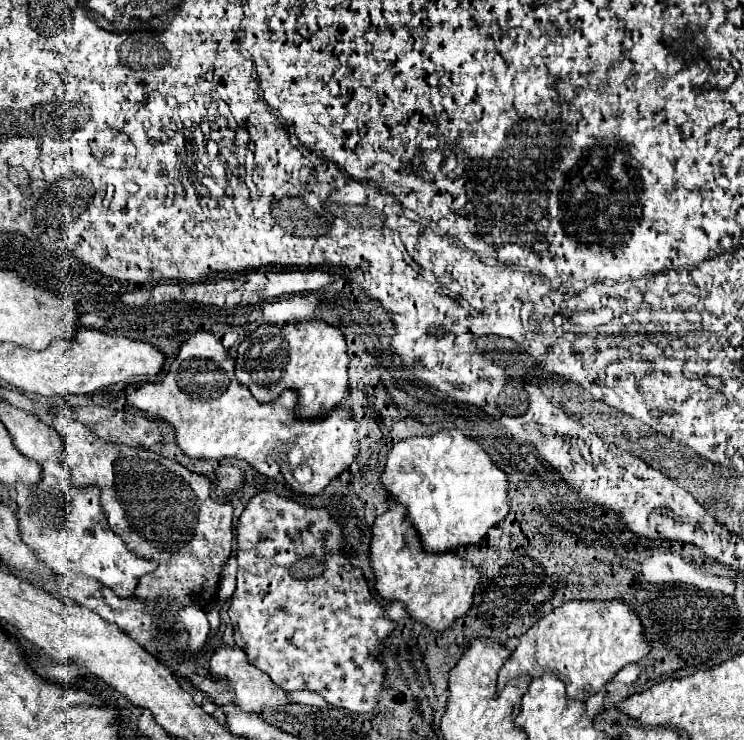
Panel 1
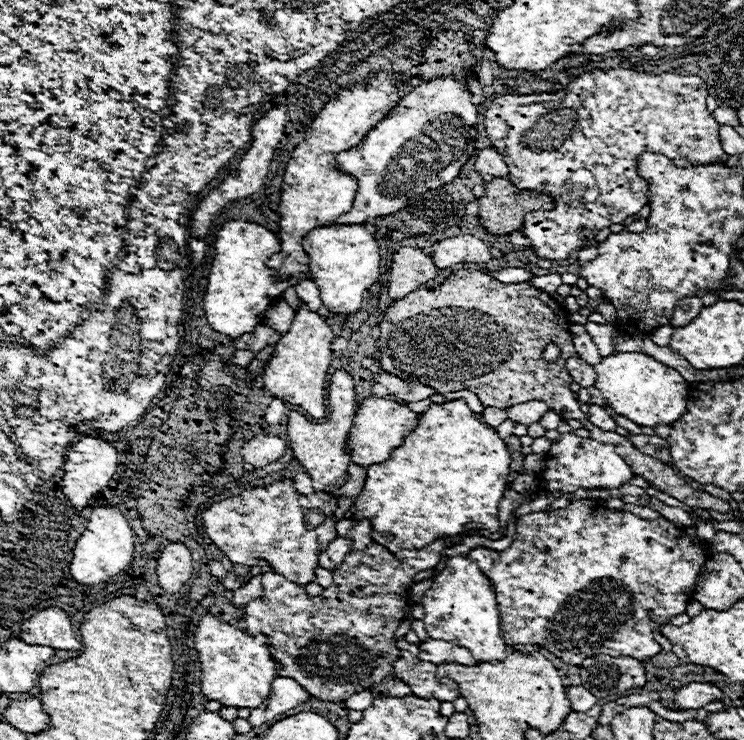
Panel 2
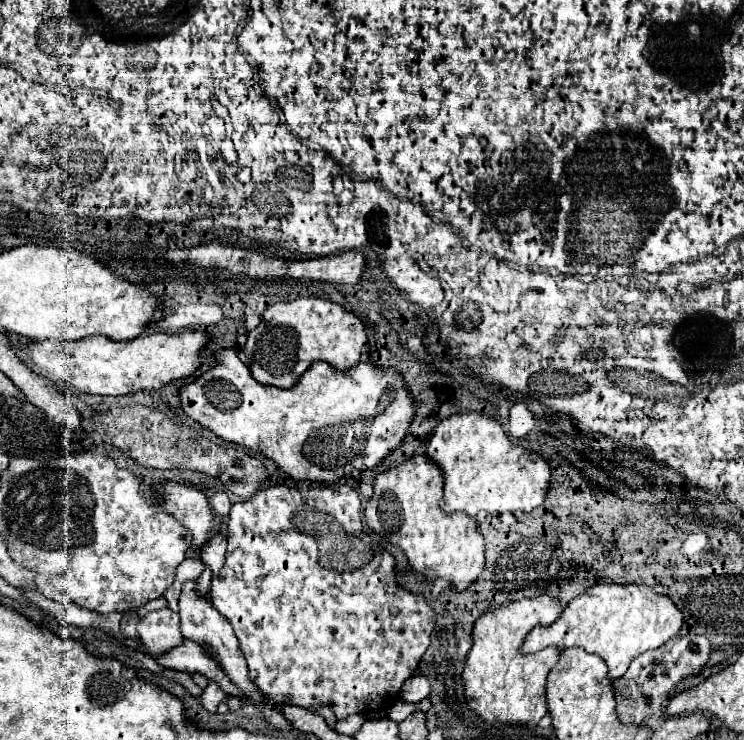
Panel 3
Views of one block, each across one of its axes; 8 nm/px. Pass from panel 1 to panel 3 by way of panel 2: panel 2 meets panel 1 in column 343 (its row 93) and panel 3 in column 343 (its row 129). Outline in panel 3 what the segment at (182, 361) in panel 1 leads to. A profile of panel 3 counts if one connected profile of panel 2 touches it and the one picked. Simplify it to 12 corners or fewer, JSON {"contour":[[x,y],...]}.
{"contour":[[236,348],[180,388],[182,412],[338,482],[400,446],[414,400],[394,370],[314,362],[258,384]]}

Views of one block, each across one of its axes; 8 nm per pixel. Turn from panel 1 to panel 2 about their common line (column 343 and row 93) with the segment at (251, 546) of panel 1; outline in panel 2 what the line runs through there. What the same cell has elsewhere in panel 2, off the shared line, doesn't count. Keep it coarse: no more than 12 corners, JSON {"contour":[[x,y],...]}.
{"contour":[[596,68],[484,114],[564,260],[648,204],[640,152],[724,154],[702,78]]}

